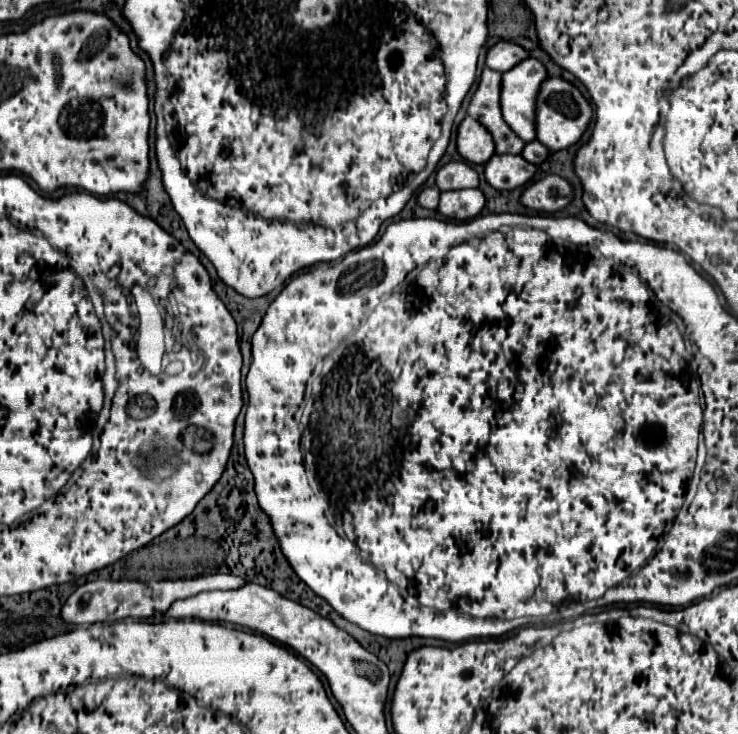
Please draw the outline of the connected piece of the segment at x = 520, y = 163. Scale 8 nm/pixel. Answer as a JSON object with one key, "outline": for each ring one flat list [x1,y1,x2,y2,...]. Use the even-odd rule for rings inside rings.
{"outline":[[495,154,485,164,485,178,497,190,513,190,527,184,535,176,537,166,523,156]]}

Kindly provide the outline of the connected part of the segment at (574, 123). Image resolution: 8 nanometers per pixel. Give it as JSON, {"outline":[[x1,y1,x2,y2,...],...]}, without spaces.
{"outline":[[549,78,543,82,543,88,537,98,537,140,547,148,563,150,581,140,587,126,591,124,593,108,583,92,563,78]]}

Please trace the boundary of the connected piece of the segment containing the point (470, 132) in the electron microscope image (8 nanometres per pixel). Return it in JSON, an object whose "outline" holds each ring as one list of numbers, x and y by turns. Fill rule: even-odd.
{"outline":[[467,116,457,130,457,150,471,164,485,164,495,154,495,142,479,120]]}

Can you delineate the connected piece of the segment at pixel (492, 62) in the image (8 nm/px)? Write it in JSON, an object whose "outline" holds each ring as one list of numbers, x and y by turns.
{"outline":[[497,42,489,52,487,52,487,66,497,70,497,72,507,72,519,62,527,60,529,52,521,48,519,44,511,42]]}

